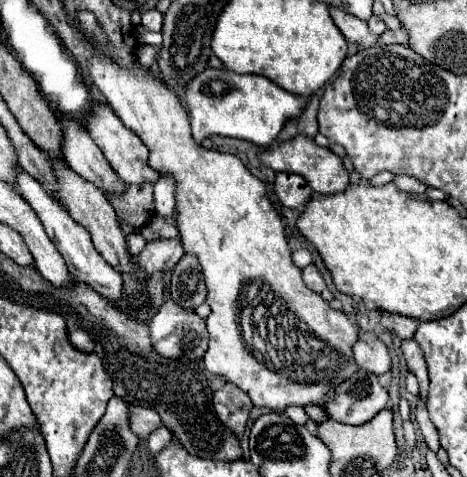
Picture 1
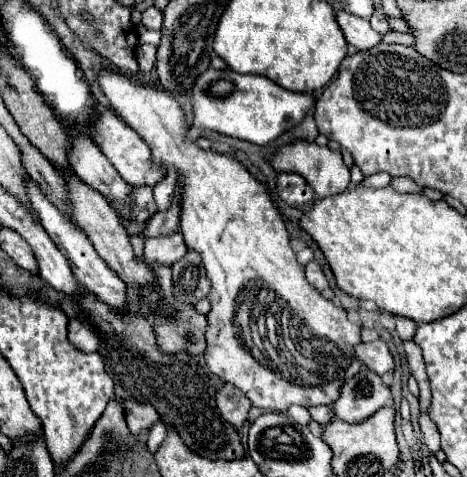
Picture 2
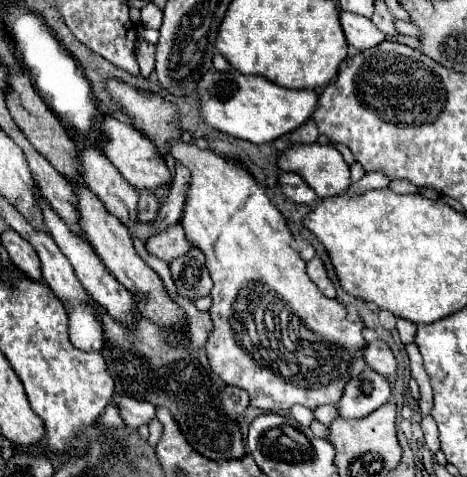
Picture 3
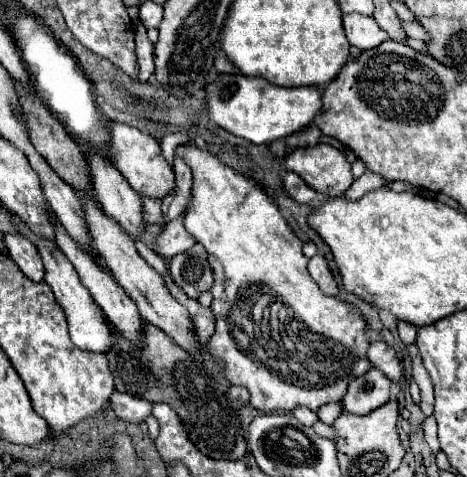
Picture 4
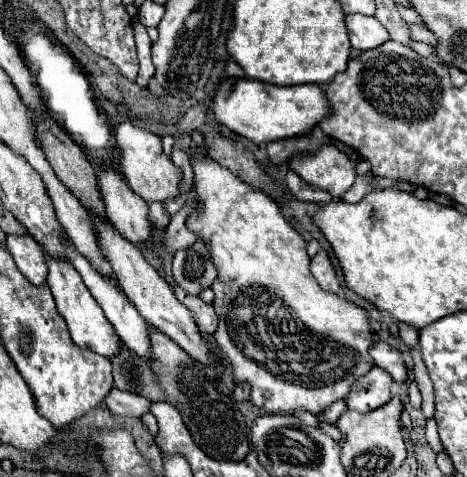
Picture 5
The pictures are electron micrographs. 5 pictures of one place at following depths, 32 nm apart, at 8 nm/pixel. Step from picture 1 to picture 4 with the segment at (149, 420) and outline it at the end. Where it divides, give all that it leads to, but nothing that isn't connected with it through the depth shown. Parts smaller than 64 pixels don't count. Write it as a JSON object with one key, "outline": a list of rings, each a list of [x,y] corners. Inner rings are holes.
{"outline":[[[114,390],[110,400],[108,400],[108,406],[116,412],[118,418],[122,420],[130,420],[130,422],[144,422],[146,416],[152,414],[152,404],[144,398],[138,398],[138,396],[132,396],[132,394],[126,394],[126,392],[118,392]]]}

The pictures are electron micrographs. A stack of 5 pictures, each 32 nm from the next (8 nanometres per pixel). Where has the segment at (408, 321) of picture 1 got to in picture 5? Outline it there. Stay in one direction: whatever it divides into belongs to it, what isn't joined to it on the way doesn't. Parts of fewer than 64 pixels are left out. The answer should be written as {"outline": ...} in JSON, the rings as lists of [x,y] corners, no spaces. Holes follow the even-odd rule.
{"outline":[[[400,324],[400,338],[404,340],[406,346],[418,348],[418,336],[420,336],[420,330],[418,328],[408,326],[408,324]]]}

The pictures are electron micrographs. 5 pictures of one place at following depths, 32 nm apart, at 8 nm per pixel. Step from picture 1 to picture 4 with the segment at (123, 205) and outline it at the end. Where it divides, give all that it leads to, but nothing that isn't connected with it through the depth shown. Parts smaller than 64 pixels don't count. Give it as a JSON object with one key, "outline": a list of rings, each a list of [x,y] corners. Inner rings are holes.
{"outline":[[[144,198],[144,220],[148,224],[156,224],[156,226],[166,226],[166,218],[162,214],[162,208],[160,208],[160,200],[148,200]]]}

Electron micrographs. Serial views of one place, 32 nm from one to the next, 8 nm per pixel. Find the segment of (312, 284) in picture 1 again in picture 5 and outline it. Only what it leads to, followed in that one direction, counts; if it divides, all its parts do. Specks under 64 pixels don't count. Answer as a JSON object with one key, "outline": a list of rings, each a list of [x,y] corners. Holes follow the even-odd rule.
{"outline":[[[320,250],[312,258],[312,274],[322,284],[324,290],[328,290],[328,292],[340,292],[340,282],[336,278],[336,270],[334,270],[334,266],[332,266],[330,256],[328,256],[326,250]]]}

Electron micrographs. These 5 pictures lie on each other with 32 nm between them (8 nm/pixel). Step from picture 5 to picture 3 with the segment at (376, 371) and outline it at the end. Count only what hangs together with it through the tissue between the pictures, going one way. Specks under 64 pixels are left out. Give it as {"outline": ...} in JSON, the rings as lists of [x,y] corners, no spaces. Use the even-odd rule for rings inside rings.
{"outline":[[[372,368],[352,378],[340,398],[338,412],[344,418],[364,418],[376,408],[390,402],[390,382]]]}

